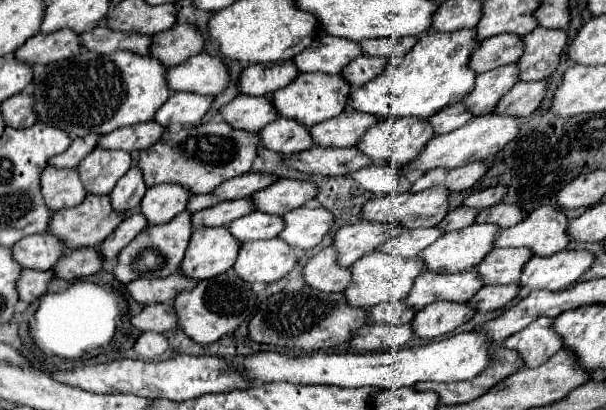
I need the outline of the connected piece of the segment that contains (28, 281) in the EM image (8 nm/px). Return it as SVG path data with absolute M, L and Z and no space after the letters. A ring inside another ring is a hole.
M24 269L18 279L18 297L20 301L32 303L46 293L46 285L52 279L52 271L34 271Z

